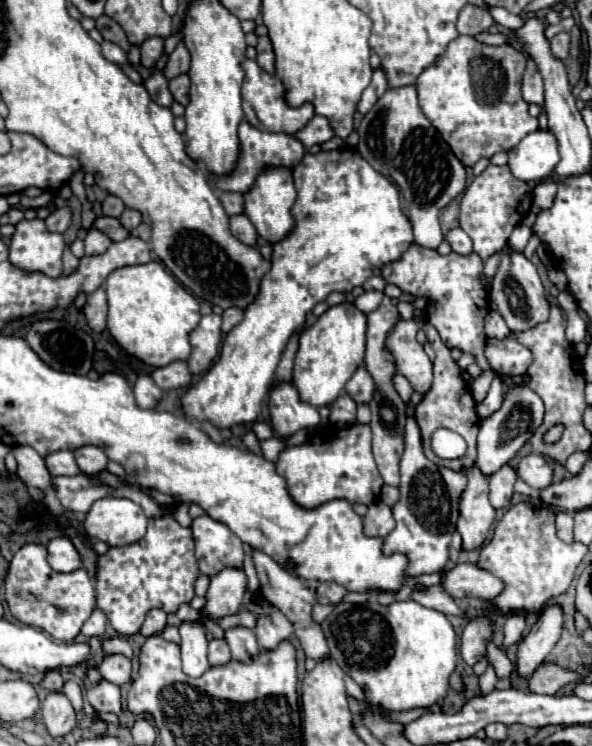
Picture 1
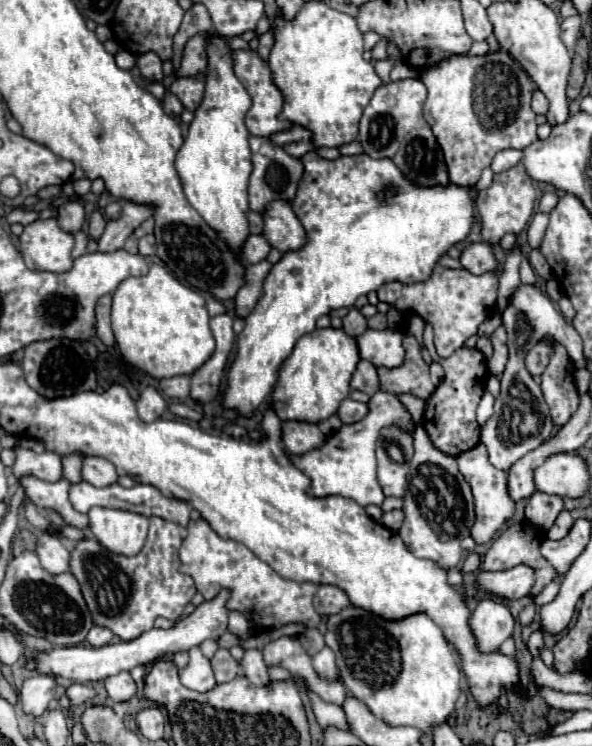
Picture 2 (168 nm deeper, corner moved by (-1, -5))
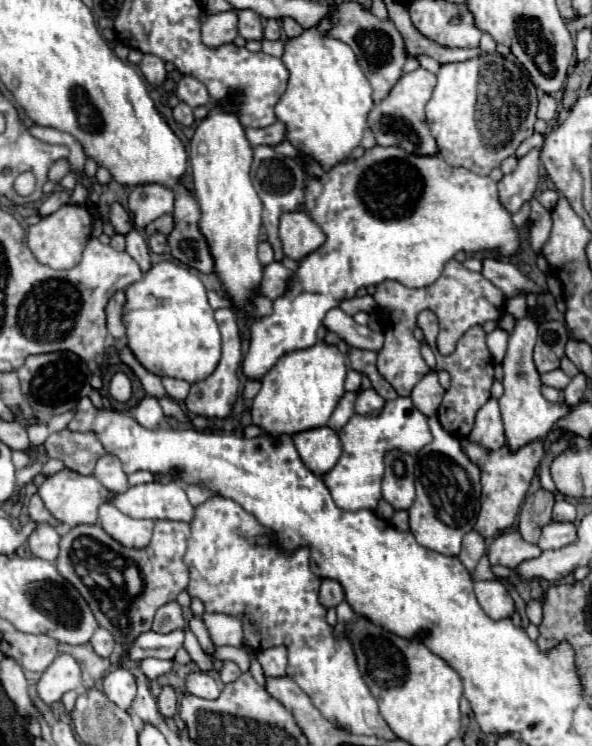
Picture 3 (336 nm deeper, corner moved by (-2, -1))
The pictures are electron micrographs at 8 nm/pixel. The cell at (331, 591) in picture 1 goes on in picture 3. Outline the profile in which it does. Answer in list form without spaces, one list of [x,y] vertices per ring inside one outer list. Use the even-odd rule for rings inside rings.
[[[323,580],[321,590],[319,590],[319,602],[325,608],[337,608],[345,600],[345,592],[337,580]]]

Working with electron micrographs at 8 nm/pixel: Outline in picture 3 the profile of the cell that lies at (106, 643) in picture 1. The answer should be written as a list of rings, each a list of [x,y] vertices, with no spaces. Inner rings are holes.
[[[145,658],[141,664],[139,664],[141,672],[149,678],[149,680],[155,680],[157,676],[165,674],[171,670],[171,662],[169,660],[157,660],[157,658]]]

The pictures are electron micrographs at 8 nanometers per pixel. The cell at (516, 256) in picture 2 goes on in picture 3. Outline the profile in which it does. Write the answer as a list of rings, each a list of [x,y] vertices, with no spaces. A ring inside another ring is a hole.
[[[521,292],[513,298],[507,298],[505,302],[505,312],[509,312],[513,318],[523,318],[527,314],[527,296]]]

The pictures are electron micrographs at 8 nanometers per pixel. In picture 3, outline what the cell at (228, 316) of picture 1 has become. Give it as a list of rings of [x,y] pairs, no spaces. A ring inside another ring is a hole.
[[[271,262],[267,266],[263,266],[263,278],[261,278],[261,284],[259,284],[259,294],[269,298],[269,300],[275,300],[279,298],[285,288],[287,288],[287,280],[291,278],[291,270],[287,270],[281,262]]]

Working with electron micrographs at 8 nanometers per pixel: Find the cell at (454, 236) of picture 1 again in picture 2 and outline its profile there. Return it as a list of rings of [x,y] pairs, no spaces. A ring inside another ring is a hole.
[[[476,242],[472,246],[468,246],[462,256],[460,256],[460,262],[462,266],[472,272],[472,274],[482,274],[482,272],[496,272],[498,268],[498,262],[494,258],[494,252],[492,252],[492,246],[490,244],[482,244],[482,242]]]

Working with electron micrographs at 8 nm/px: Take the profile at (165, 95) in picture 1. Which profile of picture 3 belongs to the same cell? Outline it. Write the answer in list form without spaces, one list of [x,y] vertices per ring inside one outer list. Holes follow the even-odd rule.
[[[179,102],[175,108],[173,108],[173,118],[183,124],[183,126],[191,126],[193,124],[193,110],[185,104],[185,102]]]

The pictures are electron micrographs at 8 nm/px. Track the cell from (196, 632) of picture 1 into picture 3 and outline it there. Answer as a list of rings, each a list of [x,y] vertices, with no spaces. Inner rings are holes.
[[[191,672],[185,680],[185,686],[187,686],[187,692],[191,692],[199,698],[215,698],[221,692],[217,682],[213,680],[213,676],[207,672]]]

